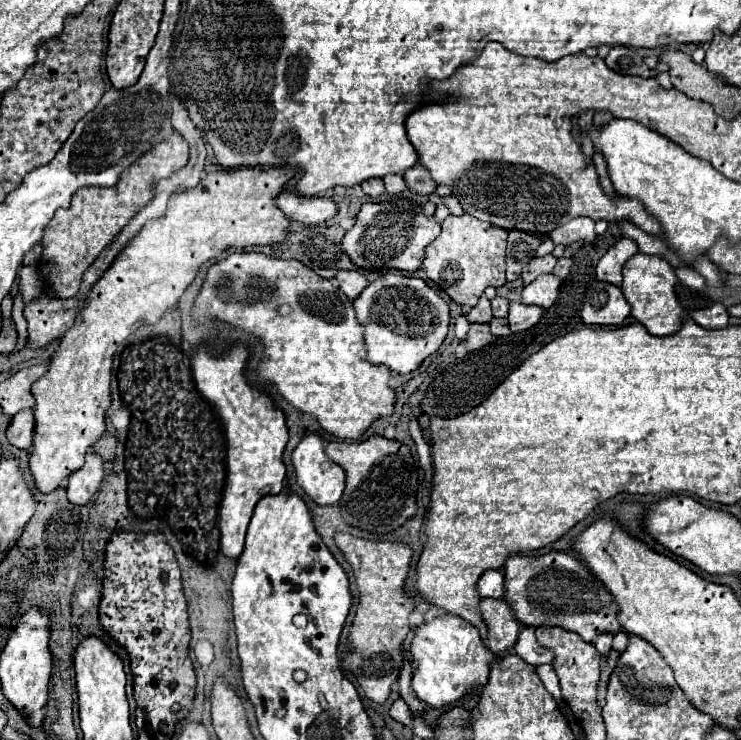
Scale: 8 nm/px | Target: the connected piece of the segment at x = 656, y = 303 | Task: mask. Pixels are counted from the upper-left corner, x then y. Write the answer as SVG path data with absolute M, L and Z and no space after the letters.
M635 254L623 268L623 284L621 290L631 304L631 316L641 322L649 334L653 336L669 336L681 328L685 310L681 308L675 294L675 268L663 256L647 256Z

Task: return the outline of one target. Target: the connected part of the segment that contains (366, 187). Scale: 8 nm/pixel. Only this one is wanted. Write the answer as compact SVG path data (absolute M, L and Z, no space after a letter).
M369 178L369 180L365 180L361 184L361 188L371 198L377 198L377 196L381 196L385 192L385 186L383 186L383 180L381 178Z

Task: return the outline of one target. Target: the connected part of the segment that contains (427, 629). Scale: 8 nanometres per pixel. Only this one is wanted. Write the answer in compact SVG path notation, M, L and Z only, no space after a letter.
M443 614L423 624L411 644L411 652L417 664L411 682L413 690L419 700L433 708L443 708L463 698L471 698L479 688L483 688L493 656L483 646L479 630L467 620L453 614Z

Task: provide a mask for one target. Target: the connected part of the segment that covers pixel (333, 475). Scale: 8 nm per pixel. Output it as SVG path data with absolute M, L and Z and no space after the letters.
M307 434L293 452L299 486L319 504L335 504L345 490L345 470L323 448L319 434Z

